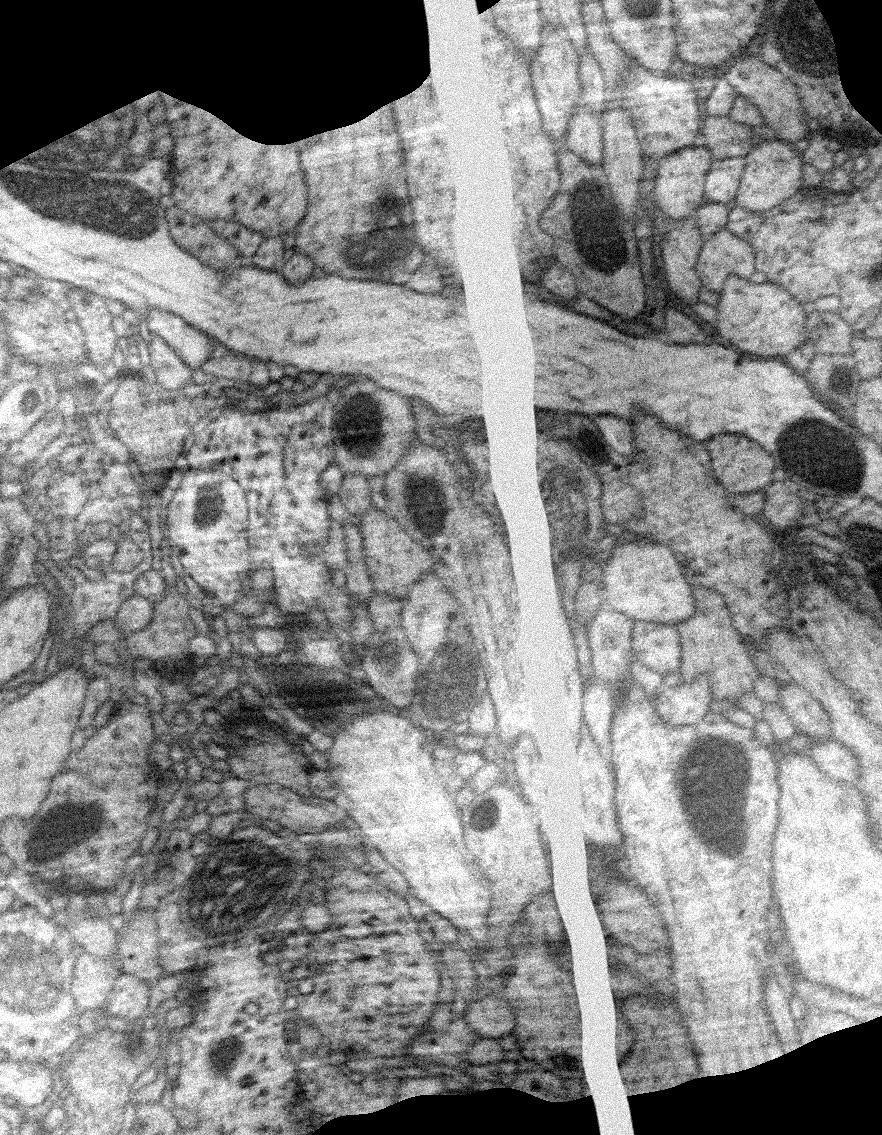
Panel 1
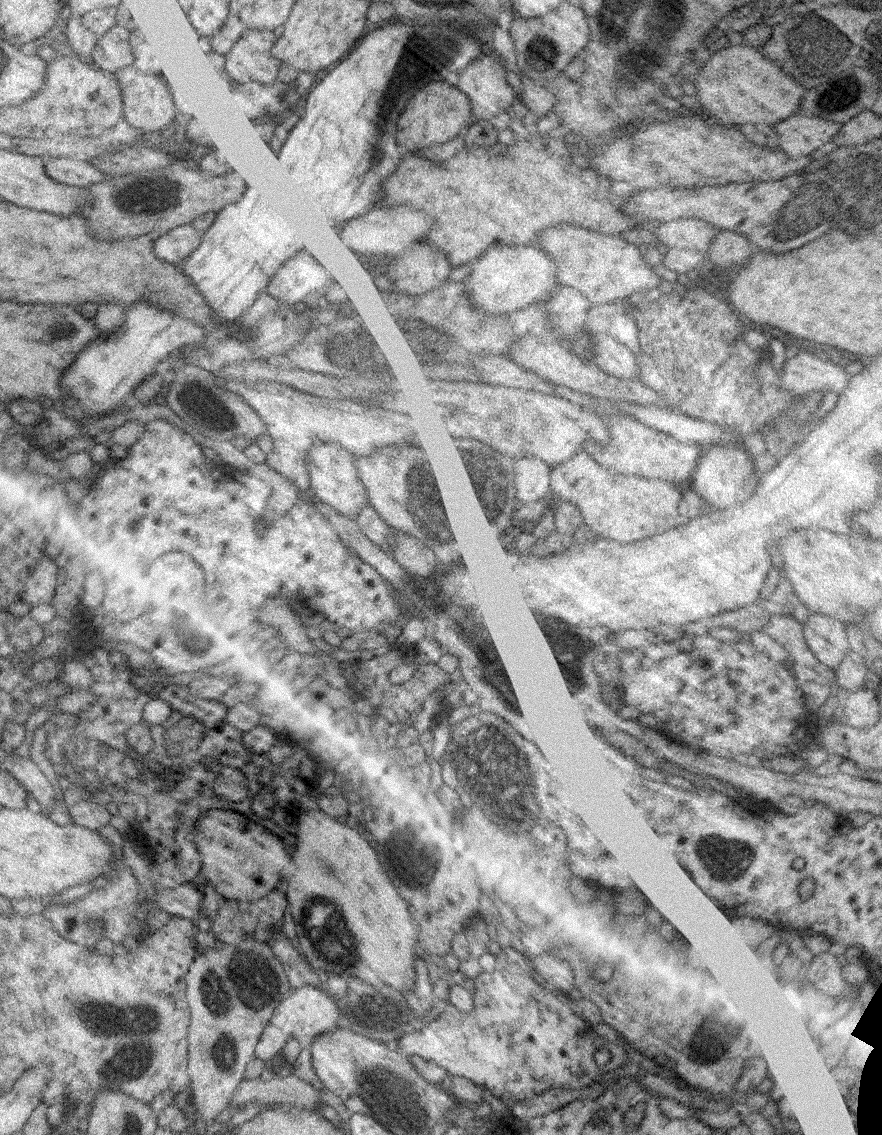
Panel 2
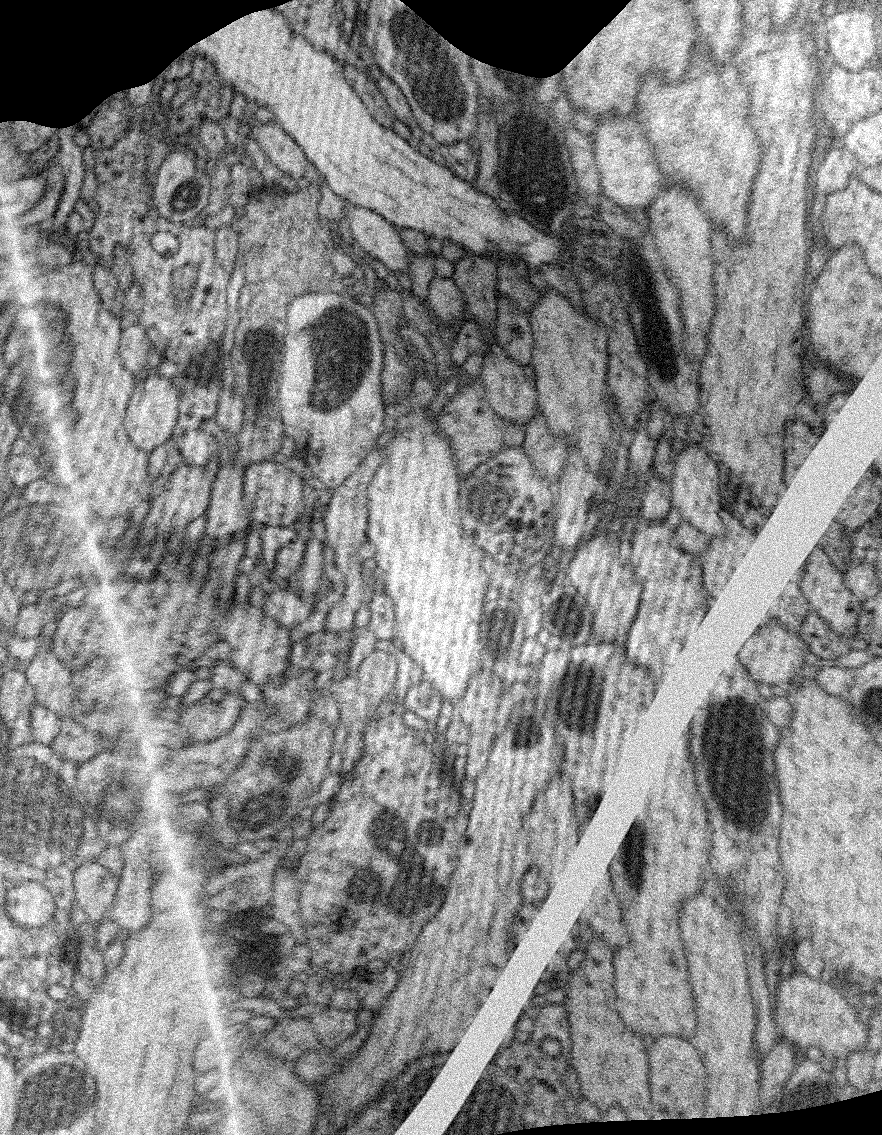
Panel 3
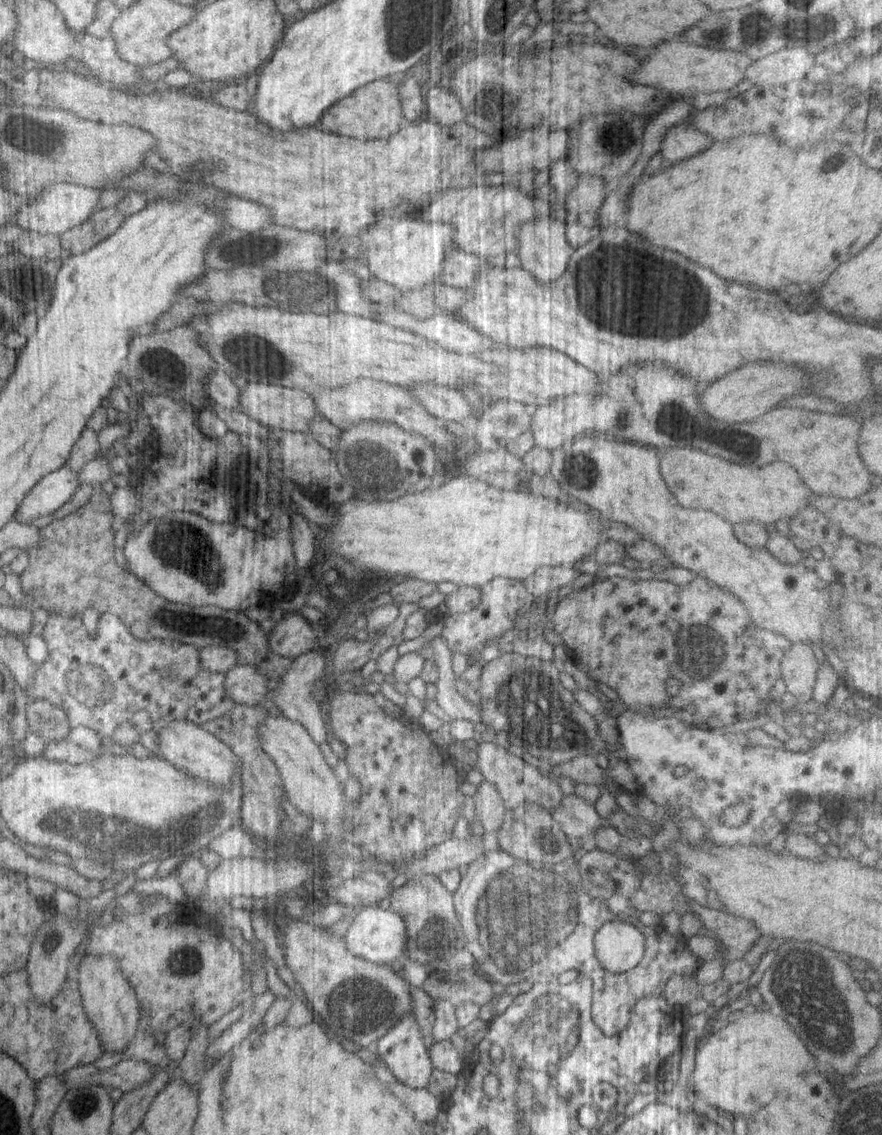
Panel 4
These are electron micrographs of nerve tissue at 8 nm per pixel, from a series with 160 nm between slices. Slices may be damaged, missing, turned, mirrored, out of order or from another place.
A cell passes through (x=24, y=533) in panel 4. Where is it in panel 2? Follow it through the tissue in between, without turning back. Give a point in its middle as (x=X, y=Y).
(x=39, y=587)

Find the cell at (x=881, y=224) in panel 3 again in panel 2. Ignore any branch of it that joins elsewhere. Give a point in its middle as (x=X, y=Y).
(x=251, y=59)

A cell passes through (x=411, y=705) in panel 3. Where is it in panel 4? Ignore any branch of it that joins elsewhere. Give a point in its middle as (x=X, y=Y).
(x=545, y=582)

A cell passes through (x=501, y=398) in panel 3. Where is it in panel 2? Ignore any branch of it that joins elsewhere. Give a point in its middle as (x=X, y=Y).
(x=334, y=481)

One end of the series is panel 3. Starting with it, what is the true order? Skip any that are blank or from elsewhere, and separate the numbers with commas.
3, 4, 1, 2

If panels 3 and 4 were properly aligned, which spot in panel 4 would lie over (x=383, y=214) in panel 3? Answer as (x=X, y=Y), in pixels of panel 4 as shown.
(x=60, y=454)

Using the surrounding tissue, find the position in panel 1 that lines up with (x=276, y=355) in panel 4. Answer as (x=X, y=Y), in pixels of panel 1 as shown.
(x=432, y=505)

